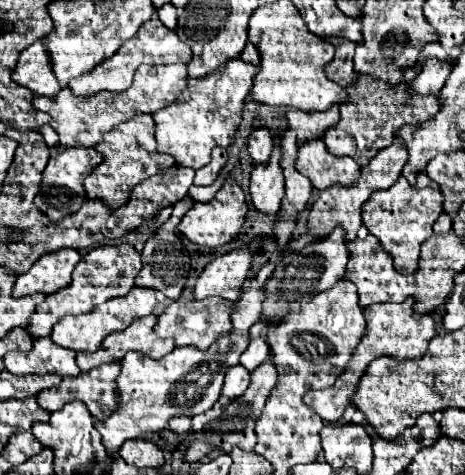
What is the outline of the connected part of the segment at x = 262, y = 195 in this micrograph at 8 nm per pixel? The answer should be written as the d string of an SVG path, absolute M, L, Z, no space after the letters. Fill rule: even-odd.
M280 134L274 136L274 148L268 164L258 164L252 170L252 180L250 180L250 194L252 194L252 204L256 210L264 214L274 214L280 210L280 200L284 196L284 178L282 178L282 168L280 168Z

